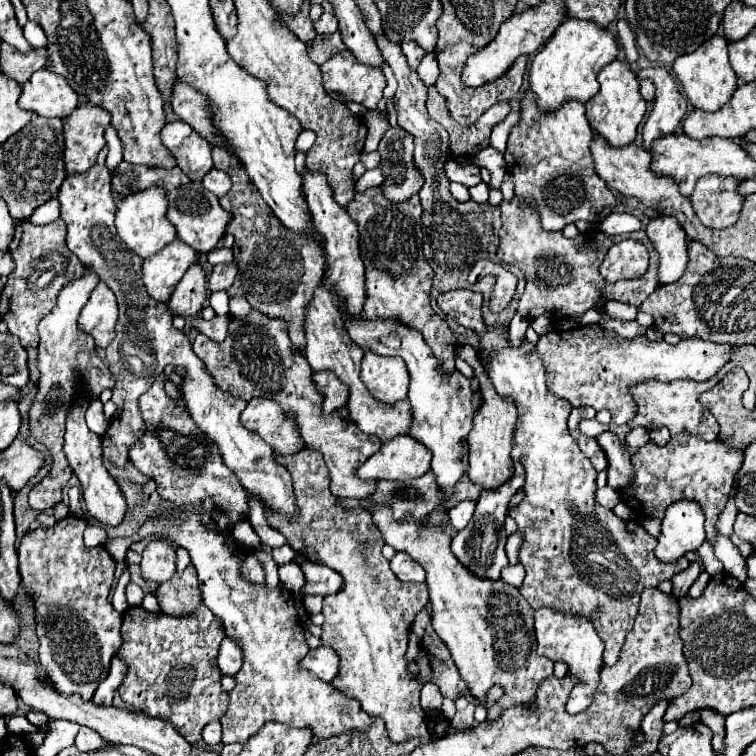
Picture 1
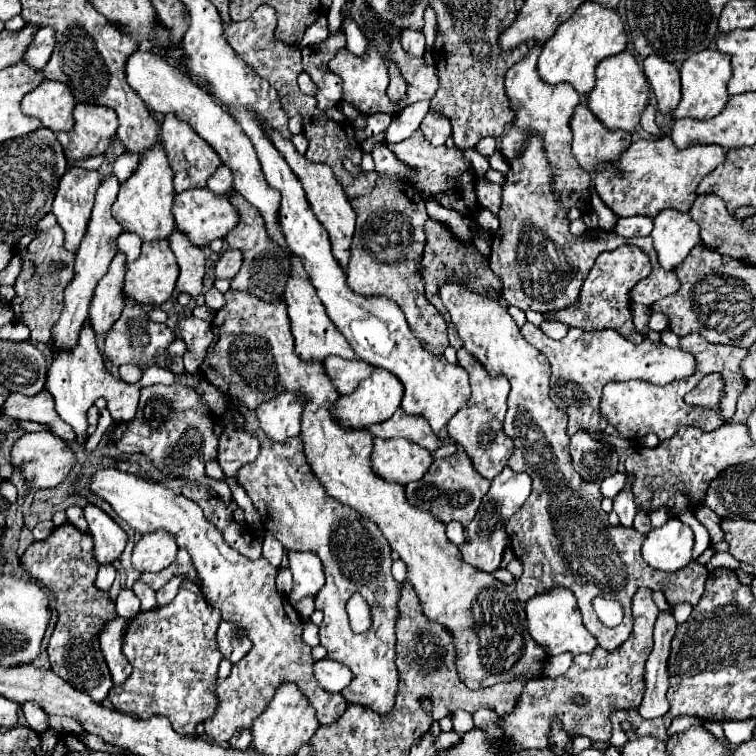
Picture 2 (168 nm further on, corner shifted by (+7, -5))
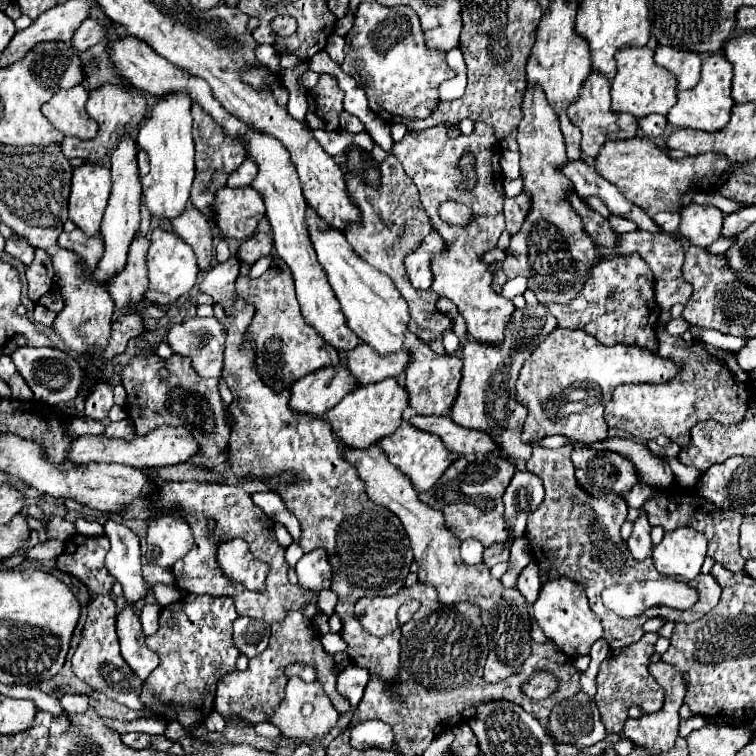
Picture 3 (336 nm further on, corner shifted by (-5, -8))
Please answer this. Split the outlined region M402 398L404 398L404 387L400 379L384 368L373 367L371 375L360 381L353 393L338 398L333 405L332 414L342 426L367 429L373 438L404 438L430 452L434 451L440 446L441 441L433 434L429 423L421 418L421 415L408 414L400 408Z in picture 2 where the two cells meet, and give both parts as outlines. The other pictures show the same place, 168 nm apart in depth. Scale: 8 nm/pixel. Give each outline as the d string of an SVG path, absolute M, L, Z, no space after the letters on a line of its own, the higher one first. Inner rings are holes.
M373 367L371 375L360 381L353 393L338 398L333 405L332 414L342 426L351 429L365 429L373 423L390 419L390 416L400 408L402 398L404 398L404 387L400 379L384 368Z
M398 408L390 416L390 419L380 423L373 423L365 427L365 429L371 433L373 438L404 438L428 449L430 452L437 449L441 444L437 435L433 434L429 423L421 418L421 415L405 413L402 408Z

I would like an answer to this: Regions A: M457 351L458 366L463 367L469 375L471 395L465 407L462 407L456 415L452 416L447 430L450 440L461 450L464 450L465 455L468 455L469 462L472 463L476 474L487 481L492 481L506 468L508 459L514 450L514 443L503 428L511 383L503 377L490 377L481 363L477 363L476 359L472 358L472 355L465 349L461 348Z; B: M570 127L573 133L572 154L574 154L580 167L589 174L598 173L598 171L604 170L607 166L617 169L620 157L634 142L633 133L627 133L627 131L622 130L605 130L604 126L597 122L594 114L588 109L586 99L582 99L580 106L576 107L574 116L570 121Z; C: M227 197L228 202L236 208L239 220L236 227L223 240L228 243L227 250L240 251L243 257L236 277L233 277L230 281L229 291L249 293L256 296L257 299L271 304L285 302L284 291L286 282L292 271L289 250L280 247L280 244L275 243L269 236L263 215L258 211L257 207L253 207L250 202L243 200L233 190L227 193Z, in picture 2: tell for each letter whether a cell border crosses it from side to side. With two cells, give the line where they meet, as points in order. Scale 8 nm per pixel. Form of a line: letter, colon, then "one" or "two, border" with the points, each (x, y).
A: one
B: one
C: one

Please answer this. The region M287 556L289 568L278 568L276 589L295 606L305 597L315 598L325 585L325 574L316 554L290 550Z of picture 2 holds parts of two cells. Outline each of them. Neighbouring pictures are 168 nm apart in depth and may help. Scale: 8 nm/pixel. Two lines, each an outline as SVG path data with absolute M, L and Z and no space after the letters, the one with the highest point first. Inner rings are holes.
M290 550L287 556L294 579L292 592L287 598L292 606L295 606L305 597L315 598L325 585L325 574L321 559L316 554Z
M278 568L278 575L276 578L276 589L278 589L279 593L282 593L284 596L287 596L292 592L292 587L294 583L294 579L289 568Z

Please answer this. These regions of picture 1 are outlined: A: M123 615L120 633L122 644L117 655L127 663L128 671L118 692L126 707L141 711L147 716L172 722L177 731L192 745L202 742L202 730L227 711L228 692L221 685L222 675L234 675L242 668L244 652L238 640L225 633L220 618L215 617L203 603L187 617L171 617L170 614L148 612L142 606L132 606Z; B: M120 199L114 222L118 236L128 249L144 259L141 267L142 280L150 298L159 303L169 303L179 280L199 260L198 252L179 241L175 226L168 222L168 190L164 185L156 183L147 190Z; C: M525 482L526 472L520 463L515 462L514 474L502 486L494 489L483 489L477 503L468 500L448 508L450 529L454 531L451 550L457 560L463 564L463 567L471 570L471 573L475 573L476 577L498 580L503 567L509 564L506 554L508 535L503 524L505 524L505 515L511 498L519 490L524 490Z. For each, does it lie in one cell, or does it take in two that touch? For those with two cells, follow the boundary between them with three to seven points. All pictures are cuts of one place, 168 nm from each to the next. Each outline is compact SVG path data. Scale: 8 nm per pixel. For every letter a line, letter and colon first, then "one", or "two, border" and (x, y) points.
A: two, border (225, 634), (220, 641), (216, 655), (216, 662), (222, 674)
B: two, border (176, 237), (160, 249), (144, 259)
C: two, border (476, 503), (472, 516), (466, 526), (454, 533)

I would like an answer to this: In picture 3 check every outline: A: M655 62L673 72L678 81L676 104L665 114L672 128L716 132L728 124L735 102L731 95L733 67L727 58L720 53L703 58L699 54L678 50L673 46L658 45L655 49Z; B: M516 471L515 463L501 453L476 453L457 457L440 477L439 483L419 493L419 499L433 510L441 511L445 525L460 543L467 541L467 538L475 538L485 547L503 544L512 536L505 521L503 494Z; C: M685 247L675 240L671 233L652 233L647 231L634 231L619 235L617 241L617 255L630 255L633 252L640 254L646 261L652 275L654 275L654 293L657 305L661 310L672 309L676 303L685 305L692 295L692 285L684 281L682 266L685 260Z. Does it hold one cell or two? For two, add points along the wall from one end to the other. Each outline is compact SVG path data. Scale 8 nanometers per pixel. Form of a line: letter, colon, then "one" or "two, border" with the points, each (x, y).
A: two, border (704, 58), (697, 82), (691, 88), (677, 93)
B: one
C: one

